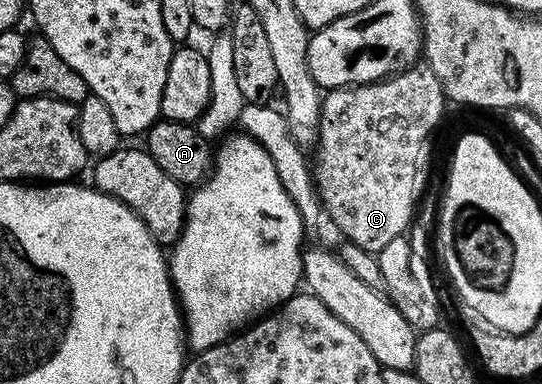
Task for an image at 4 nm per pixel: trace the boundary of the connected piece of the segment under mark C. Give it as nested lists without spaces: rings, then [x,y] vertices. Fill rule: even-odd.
[[[418,63],[402,73],[394,73],[391,77],[386,77],[384,81],[375,81],[372,85],[351,85],[348,89],[330,89],[321,99],[321,121],[317,125],[317,139],[315,150],[317,149],[317,169],[315,167],[316,193],[320,198],[324,212],[331,220],[337,224],[337,229],[342,233],[342,238],[355,242],[359,247],[363,247],[372,253],[378,253],[391,239],[402,236],[406,232],[405,228],[413,221],[413,204],[417,201],[417,193],[425,189],[425,184],[429,181],[429,156],[433,153],[433,132],[437,129],[437,124],[441,121],[441,116],[445,113],[447,98],[435,71],[431,71],[428,65]]]

